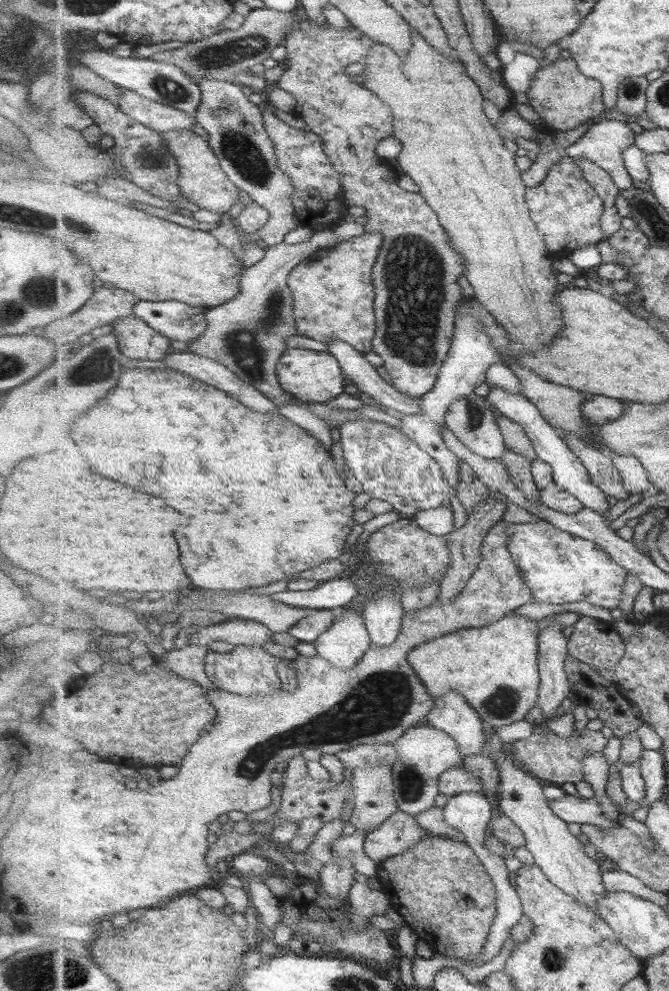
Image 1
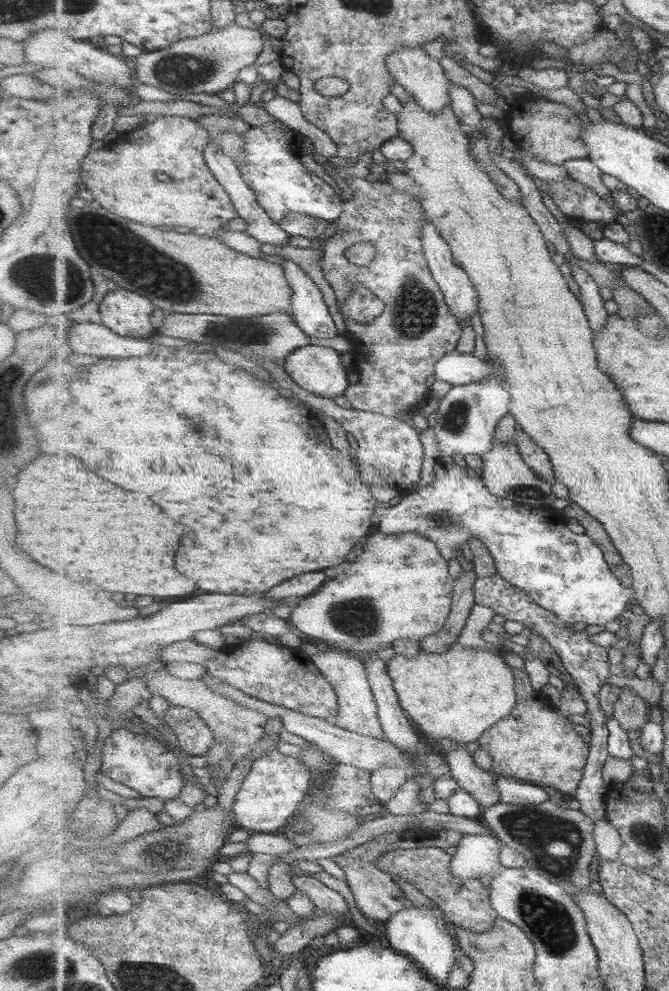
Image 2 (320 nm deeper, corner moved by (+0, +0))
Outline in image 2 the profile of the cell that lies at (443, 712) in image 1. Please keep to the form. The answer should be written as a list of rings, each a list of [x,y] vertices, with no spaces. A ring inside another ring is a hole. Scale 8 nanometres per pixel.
[[[465,748],[448,752],[446,760],[452,777],[460,784],[460,788],[471,793],[480,802],[483,811],[500,802],[497,775],[477,766],[473,756]]]

